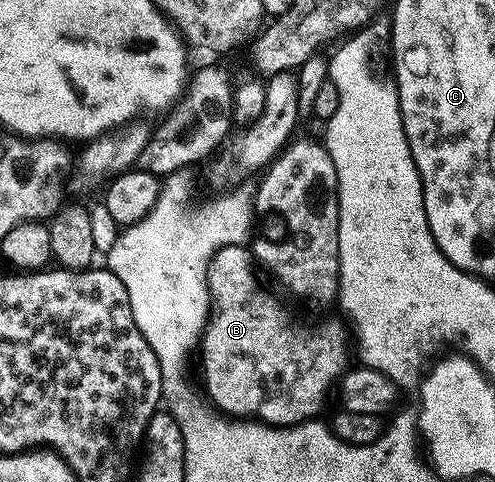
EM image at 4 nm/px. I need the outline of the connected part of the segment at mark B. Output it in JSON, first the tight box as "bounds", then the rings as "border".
{"bounds":[201,245,349,427],"border":[[[229,245],[221,248],[207,266],[207,287],[211,290],[211,314],[207,320],[207,329],[203,332],[201,340],[201,355],[203,351],[203,383],[207,386],[205,395],[208,400],[218,410],[228,413],[233,417],[258,417],[262,422],[269,423],[273,427],[292,427],[295,423],[305,423],[314,420],[323,411],[323,406],[327,403],[327,398],[332,398],[333,384],[348,370],[347,363],[347,335],[349,339],[349,327],[342,318],[323,319],[320,323],[302,323],[295,319],[295,315],[274,295],[271,291],[266,291],[259,284],[259,275],[255,272],[257,260],[252,248],[247,245]]]}

